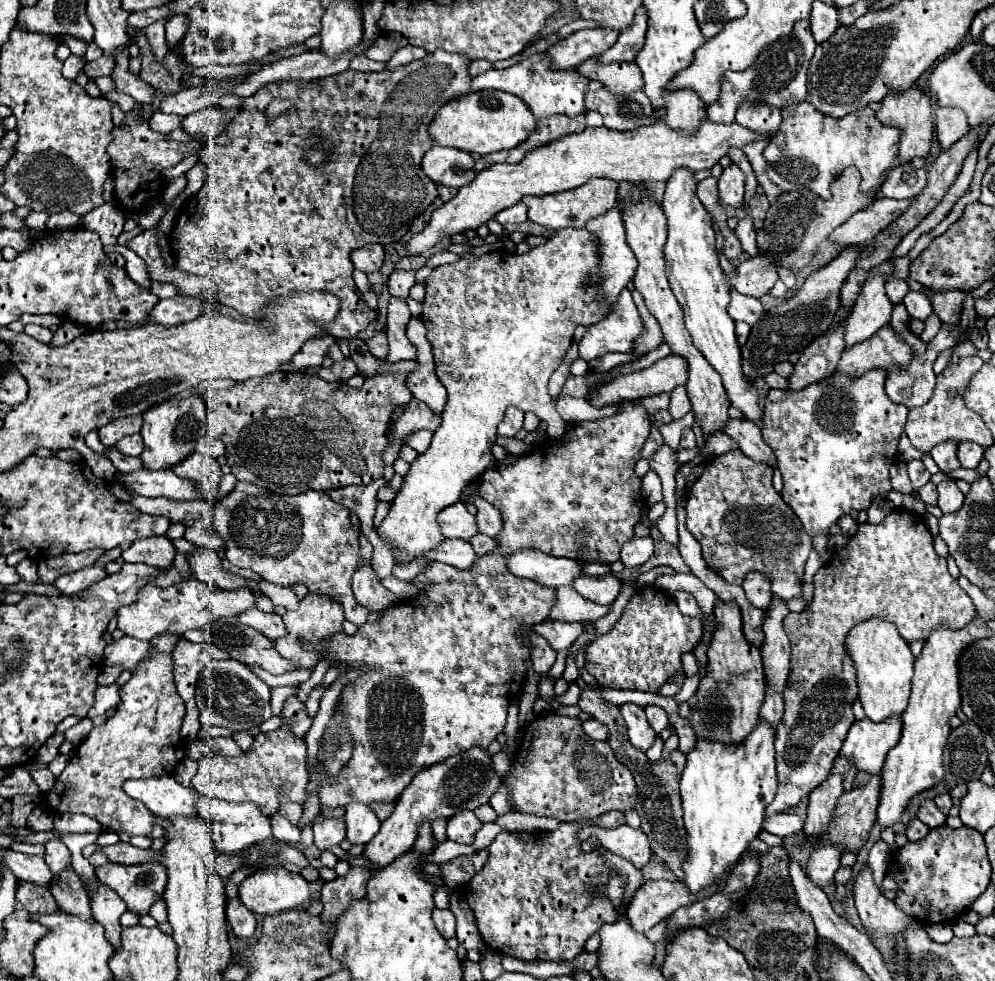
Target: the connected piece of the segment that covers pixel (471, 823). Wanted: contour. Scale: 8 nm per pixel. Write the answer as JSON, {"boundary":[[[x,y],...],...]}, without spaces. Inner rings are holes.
{"boundary":[[[463,810],[449,818],[447,822],[447,838],[457,844],[471,844],[475,832],[483,826],[483,822],[471,810]]]}

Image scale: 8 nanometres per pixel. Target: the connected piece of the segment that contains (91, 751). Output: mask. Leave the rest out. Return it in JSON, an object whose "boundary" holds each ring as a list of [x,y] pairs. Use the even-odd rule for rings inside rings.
{"boundary":[[[175,636],[151,640],[151,644],[155,644],[155,654],[133,672],[125,686],[121,686],[121,706],[105,724],[93,726],[81,746],[75,748],[67,768],[57,776],[55,786],[43,794],[43,804],[49,810],[59,814],[89,814],[111,832],[125,832],[129,836],[151,834],[155,828],[155,814],[151,814],[143,802],[131,800],[131,796],[123,792],[123,784],[127,780],[175,774],[175,768],[187,754],[187,744],[183,744],[185,740],[179,734],[185,702],[175,690],[171,662],[171,646],[175,646],[177,640]]]}

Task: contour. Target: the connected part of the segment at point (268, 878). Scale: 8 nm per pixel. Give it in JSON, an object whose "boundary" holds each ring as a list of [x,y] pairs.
{"boundary":[[[273,868],[245,878],[239,898],[255,914],[279,914],[305,906],[311,900],[311,890],[301,874]]]}

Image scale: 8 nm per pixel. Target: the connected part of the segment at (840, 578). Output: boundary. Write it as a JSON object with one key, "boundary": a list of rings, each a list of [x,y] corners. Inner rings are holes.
{"boundary":[[[895,510],[881,524],[869,524],[869,522],[859,524],[857,534],[849,538],[849,544],[815,574],[815,598],[811,600],[809,608],[803,610],[801,614],[789,614],[785,618],[783,628],[791,640],[791,674],[785,690],[785,714],[775,734],[779,788],[773,802],[765,808],[767,818],[773,814],[787,812],[789,808],[807,800],[807,796],[831,772],[833,762],[841,750],[841,744],[851,724],[855,722],[853,702],[859,696],[855,662],[847,654],[845,638],[851,628],[871,618],[893,622],[901,638],[907,640],[909,644],[915,640],[925,642],[929,634],[941,624],[947,624],[951,630],[961,630],[975,618],[975,604],[965,594],[965,590],[957,584],[957,580],[949,574],[947,560],[937,556],[933,548],[933,536],[925,526],[923,516],[919,514]]]}

